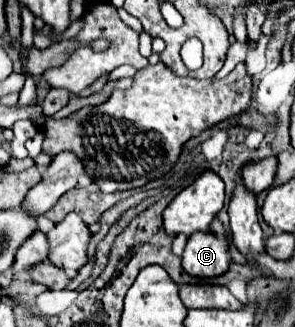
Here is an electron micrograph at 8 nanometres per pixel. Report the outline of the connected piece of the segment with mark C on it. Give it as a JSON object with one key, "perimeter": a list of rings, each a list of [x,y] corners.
{"perimeter":[[[194,233],[194,237],[188,239],[186,249],[182,253],[182,269],[198,279],[206,279],[206,277],[218,277],[222,273],[228,271],[230,265],[230,253],[228,253],[228,239],[220,239],[214,233]]]}

